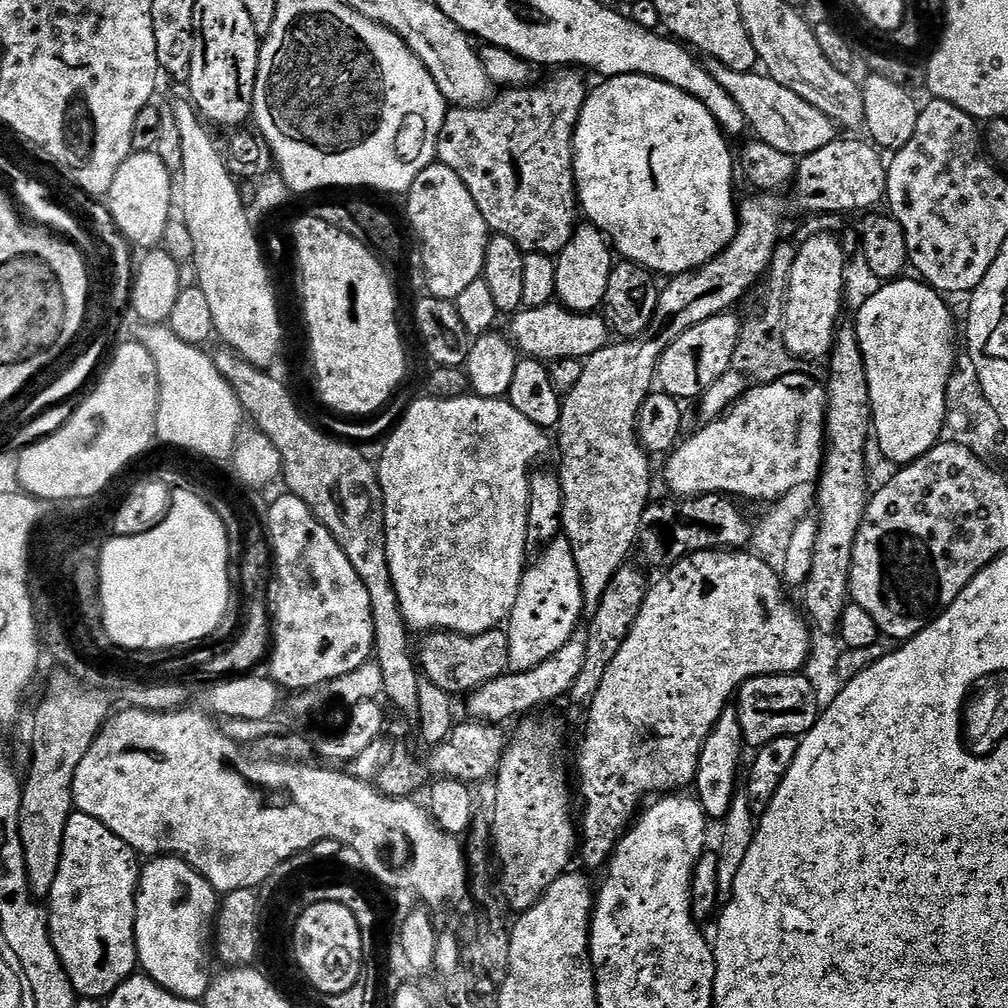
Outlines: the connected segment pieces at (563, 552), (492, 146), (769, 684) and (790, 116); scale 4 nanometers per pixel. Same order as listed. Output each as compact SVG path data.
M557 538L539 553L536 561L524 569L520 583L520 597L512 615L506 621L509 638L511 671L534 670L546 658L558 654L566 642L581 627L580 616L585 615L582 582L574 562L574 550L567 538Z
M556 70L552 80L532 82L501 91L495 102L478 108L449 107L436 147L439 163L450 166L470 190L482 218L497 236L510 238L524 253L544 252L555 257L578 227L576 177L572 174L572 139L590 88L576 70Z
M804 674L756 676L740 687L734 707L740 719L745 745L753 749L761 748L766 742L774 742L774 738L803 737L816 725L816 718L821 713L815 701L814 686Z
M713 59L707 61L706 67L708 73L718 82L718 86L722 86L722 90L726 90L726 94L730 94L734 102L738 102L751 131L753 128L755 135L774 150L782 150L782 154L803 158L814 154L814 150L822 150L822 146L830 146L830 142L838 138L838 125L835 120L822 114L822 110L810 106L806 98L794 94L794 90L782 86L771 76L756 70L735 72Z

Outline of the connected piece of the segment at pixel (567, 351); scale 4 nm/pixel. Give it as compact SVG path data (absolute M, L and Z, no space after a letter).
M559 302L537 308L524 308L511 317L510 339L525 357L545 362L579 360L598 354L608 347L610 329L607 319L596 312L572 312Z

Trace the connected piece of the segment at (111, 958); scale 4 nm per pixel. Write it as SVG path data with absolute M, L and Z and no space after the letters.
M73 811L72 817L66 822L66 830L64 831L64 845L62 846L62 858L58 866L58 878L54 878L54 886L52 887L52 895L46 900L46 915L48 917L48 932L52 936L52 945L61 959L62 966L69 975L70 982L77 997L84 998L89 996L90 999L96 1000L107 998L112 995L122 981L127 980L129 976L137 971L138 961L136 959L136 887L140 885L141 861L138 859L138 853L130 847L126 842L122 842L122 838L118 838L110 830L106 830L106 826L102 826L102 822L98 822L98 818L90 818L90 814L85 812Z

